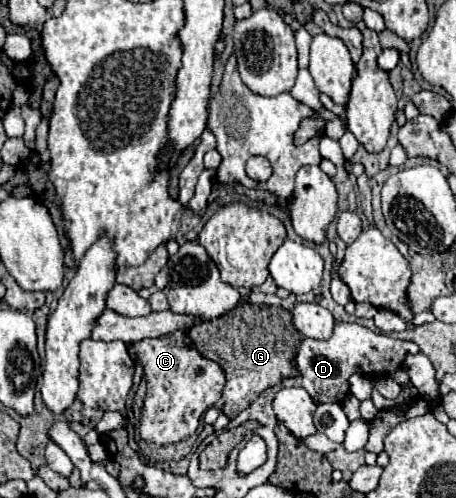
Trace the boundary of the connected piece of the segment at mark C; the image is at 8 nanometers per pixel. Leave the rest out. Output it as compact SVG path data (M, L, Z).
M172 333L170 337L138 341L134 345L128 345L128 351L144 365L148 383L140 417L142 441L156 445L174 445L194 435L202 415L222 397L226 379L218 363L198 357L198 353L186 345L186 333Z

